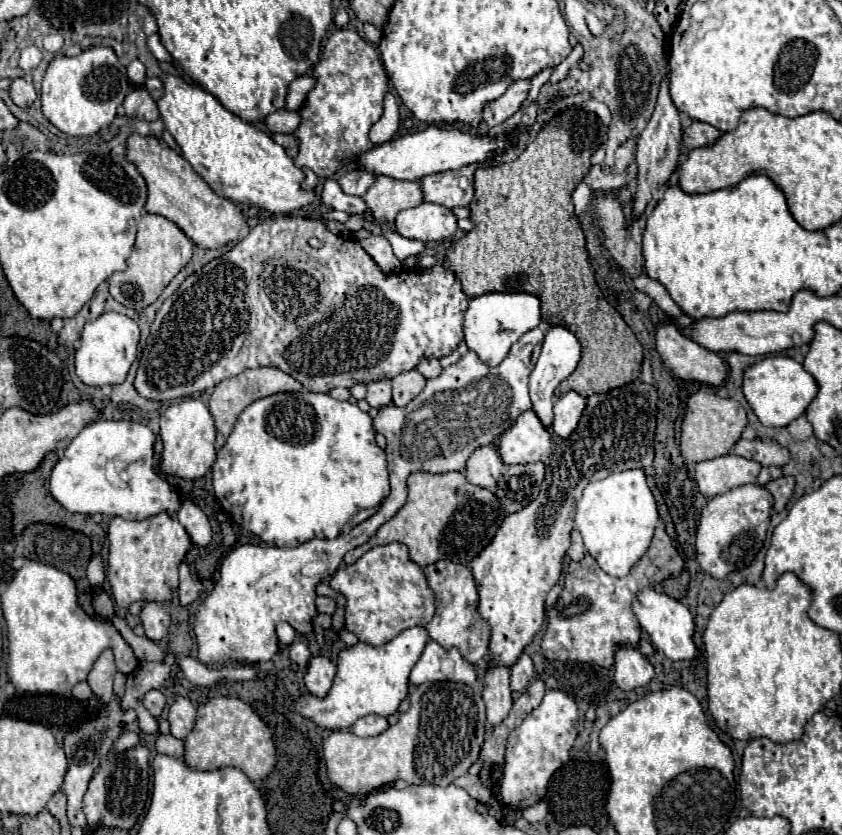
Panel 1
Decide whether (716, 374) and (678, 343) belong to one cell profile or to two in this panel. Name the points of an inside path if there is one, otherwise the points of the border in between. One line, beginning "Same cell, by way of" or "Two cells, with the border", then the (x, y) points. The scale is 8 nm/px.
Same cell, by way of (710, 368), (689, 350)

